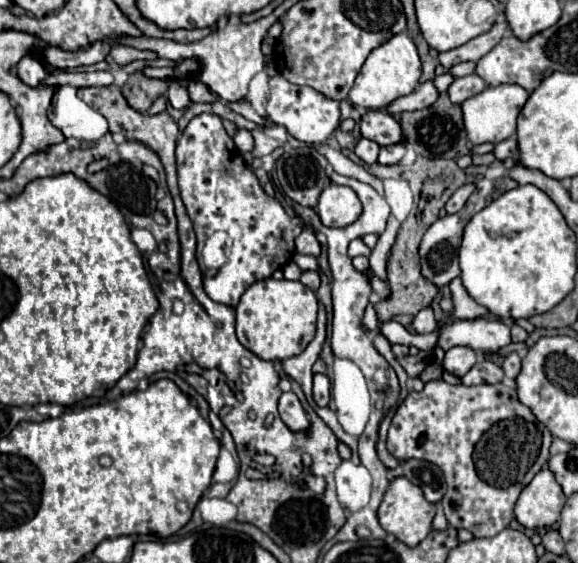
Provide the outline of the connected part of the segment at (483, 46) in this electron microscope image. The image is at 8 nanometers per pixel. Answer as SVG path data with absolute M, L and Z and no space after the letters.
M498 20L488 32L472 38L470 42L458 46L458 48L452 48L448 52L440 52L438 54L438 62L446 68L452 68L454 64L460 64L460 62L466 62L466 60L474 60L478 62L484 54L488 54L504 36L506 32L506 22Z

